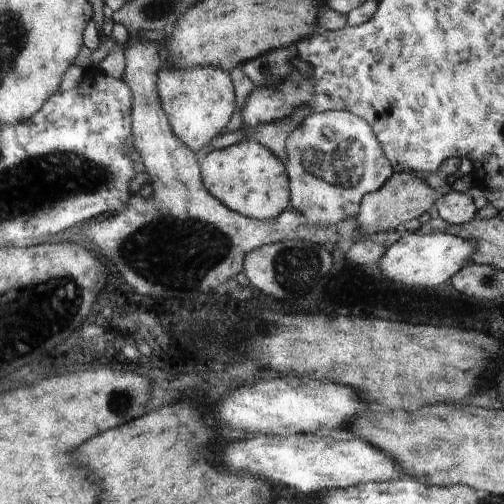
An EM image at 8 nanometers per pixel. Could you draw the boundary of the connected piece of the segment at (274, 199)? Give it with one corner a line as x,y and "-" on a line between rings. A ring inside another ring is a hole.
244,140
225,149
213,150
201,159
208,190
232,210
251,219
270,221
290,208
291,184
286,164
260,143

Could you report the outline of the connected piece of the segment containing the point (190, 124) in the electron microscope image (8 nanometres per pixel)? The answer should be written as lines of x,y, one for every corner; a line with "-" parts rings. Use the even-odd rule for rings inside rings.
165,62
159,74
160,94
164,110
182,142
186,142
198,154
202,148
210,146
214,138
222,135
239,111
237,88
232,72
216,67
172,68

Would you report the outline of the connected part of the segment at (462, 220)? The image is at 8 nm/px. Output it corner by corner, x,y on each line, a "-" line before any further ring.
452,191
438,195
435,215
443,221
461,225
470,222
477,215
477,209
469,192

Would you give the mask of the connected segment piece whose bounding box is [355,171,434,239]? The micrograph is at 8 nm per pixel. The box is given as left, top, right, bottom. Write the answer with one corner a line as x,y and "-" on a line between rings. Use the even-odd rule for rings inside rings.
408,171
391,174
390,180
383,188
373,193
368,193
360,205
359,213
355,218
360,222
360,236
368,239
372,232
391,232
396,226
406,224
408,220
418,219
422,212
426,212
434,204
434,188
427,181
410,174

